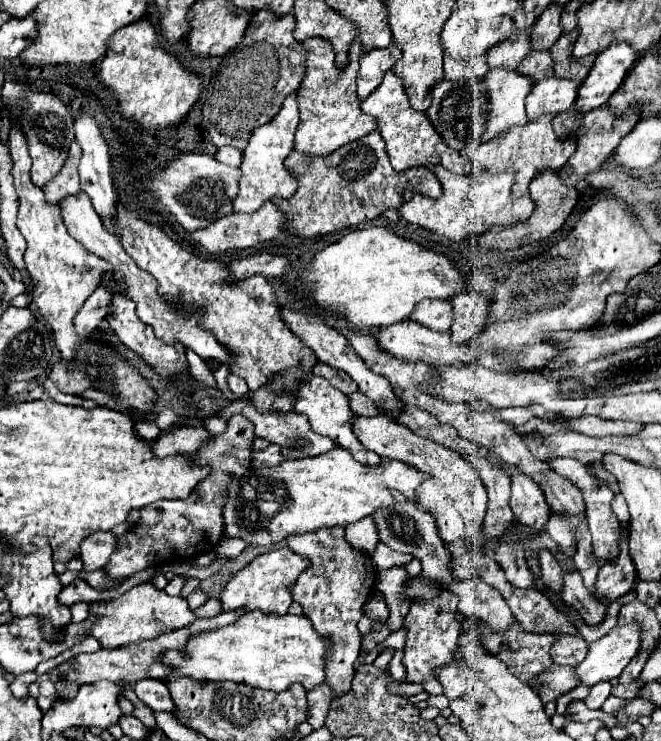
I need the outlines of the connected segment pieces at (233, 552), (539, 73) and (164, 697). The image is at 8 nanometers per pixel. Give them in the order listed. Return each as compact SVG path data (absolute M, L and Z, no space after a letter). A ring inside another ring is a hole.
M225 537L224 540L219 543L217 551L221 556L235 558L244 550L245 547L246 544L245 542L242 542L242 540Z
M530 52L528 58L522 60L522 64L518 68L518 74L530 78L532 84L536 84L536 82L540 82L548 76L554 76L550 52Z
M148 678L138 680L134 684L134 692L154 712L168 712L168 714L176 712L170 690L166 684L160 684L160 680L148 680Z

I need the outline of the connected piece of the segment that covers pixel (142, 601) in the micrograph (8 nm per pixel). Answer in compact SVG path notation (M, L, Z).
M142 582L108 602L90 604L90 616L96 616L96 620L88 632L104 648L118 648L124 644L132 644L132 640L148 640L158 636L160 632L184 628L196 620L194 612L188 608L188 602L184 598L172 598L164 590L156 590L150 582Z

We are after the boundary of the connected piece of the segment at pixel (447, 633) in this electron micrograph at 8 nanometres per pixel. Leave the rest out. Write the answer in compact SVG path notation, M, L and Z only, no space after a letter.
M440 592L436 600L428 600L428 604L412 604L406 618L404 618L404 628L406 628L406 644L404 644L404 656L402 664L406 666L408 672L408 682L422 682L428 678L434 678L434 668L448 664L456 652L458 644L458 634L468 630L466 624L458 622L454 618L454 612L458 604L458 596L452 592Z

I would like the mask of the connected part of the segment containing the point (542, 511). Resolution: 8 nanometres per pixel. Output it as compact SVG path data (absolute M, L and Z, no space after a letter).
M510 468L510 480L512 480L510 508L516 520L520 524L534 528L536 532L542 532L544 524L550 518L550 508L544 500L542 490L538 488L538 484L534 484L532 478L520 474L518 468Z

